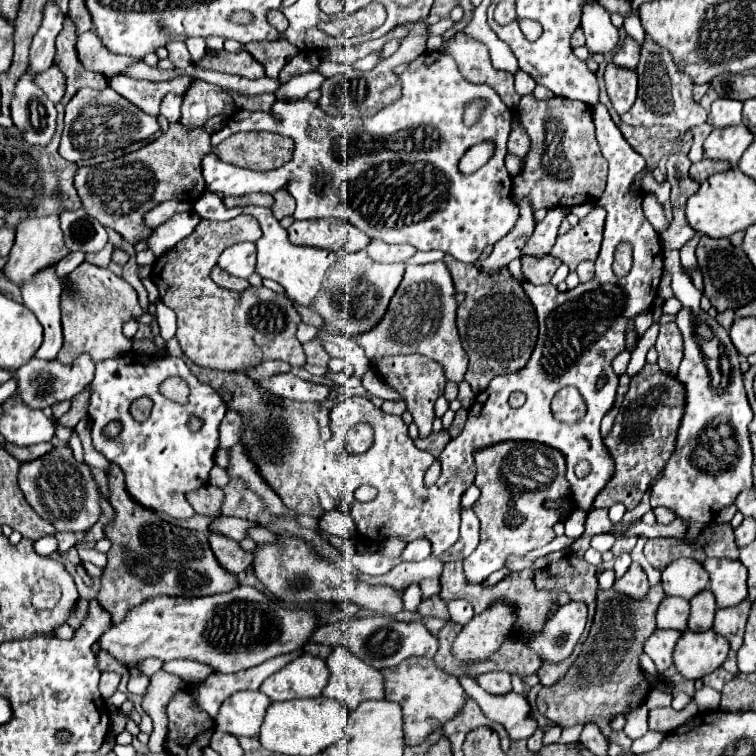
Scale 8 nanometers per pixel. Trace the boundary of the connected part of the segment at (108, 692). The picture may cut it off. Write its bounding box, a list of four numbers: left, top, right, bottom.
[100,672,120,700]

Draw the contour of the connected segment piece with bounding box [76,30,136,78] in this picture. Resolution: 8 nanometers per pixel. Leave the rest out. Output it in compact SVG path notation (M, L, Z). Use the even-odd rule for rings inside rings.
M92 30L78 36L76 50L78 50L78 58L84 64L84 68L88 68L92 72L100 72L106 78L120 74L128 64L136 62L134 58L108 52Z

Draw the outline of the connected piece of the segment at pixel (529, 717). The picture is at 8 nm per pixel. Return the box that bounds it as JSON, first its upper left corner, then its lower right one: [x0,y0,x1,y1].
[460,676,538,741]

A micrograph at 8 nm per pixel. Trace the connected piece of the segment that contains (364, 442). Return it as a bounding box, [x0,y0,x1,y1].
[346,424,373,454]

